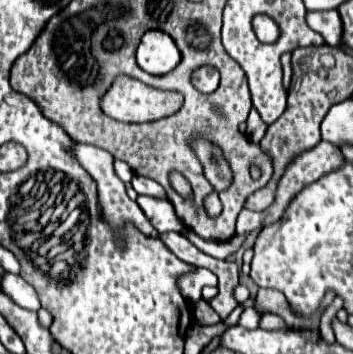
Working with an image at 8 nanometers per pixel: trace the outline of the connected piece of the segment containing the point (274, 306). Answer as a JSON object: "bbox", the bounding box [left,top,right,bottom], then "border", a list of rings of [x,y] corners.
{"bbox":[254,289,334,329],"border":[[[260,289],[258,295],[256,295],[254,309],[256,309],[260,315],[264,315],[264,313],[276,313],[276,315],[280,315],[280,317],[286,321],[286,325],[290,325],[290,327],[314,327],[314,329],[318,329],[320,313],[324,311],[324,307],[326,307],[332,299],[334,299],[334,293],[328,291],[326,297],[324,297],[324,301],[322,301],[322,309],[320,309],[312,319],[302,319],[302,317],[296,317],[296,315],[290,311],[290,305],[288,305],[286,297],[284,297],[280,291],[276,291],[276,289]]]}

